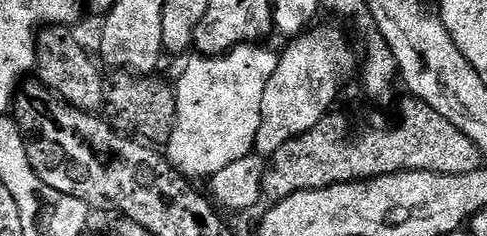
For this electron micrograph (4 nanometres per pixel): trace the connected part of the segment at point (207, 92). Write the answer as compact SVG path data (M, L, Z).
M241 44L221 56L194 56L177 83L176 125L165 155L185 178L218 176L227 165L249 155L261 123L261 100L278 54L263 45Z

